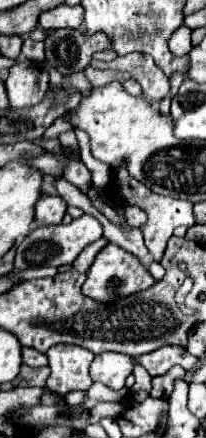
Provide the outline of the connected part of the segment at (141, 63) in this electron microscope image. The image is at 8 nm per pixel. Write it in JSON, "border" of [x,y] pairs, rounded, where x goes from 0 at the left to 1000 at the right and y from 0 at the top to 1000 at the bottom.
{"border":[[[626,121],[587,126],[539,144],[461,139],[451,144],[471,158],[607,158],[665,180],[694,199],[694,217],[733,231],[772,231],[820,217],[820,180],[801,167],[752,148],[743,130],[714,130],[694,121]]]}

